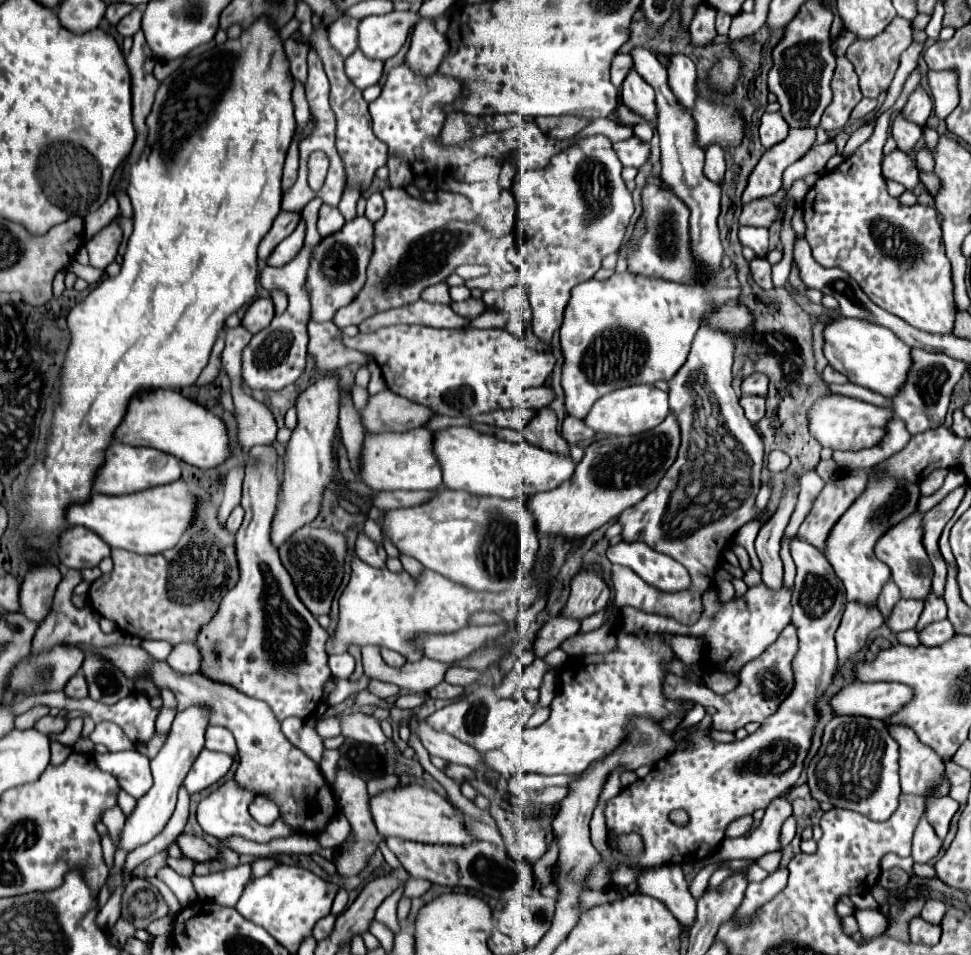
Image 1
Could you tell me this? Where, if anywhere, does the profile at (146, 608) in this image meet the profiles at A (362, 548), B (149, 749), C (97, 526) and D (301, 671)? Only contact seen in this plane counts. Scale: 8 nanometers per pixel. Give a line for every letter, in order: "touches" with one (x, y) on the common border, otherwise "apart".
A: apart
B: apart
C: touches (138, 553)
D: touches (225, 591)

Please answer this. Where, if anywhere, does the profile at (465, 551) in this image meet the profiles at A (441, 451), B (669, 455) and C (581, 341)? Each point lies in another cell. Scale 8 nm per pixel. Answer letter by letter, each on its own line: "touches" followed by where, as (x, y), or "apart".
A: touches (483, 495)
B: touches (532, 515)
C: apart

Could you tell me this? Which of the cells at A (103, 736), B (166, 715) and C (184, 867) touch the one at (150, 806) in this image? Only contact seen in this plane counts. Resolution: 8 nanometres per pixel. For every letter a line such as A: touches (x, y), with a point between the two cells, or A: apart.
A: apart
B: touches (171, 723)
C: apart

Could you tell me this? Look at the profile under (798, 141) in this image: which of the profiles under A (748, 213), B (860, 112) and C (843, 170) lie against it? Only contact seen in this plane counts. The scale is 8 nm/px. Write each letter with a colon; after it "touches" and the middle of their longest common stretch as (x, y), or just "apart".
A: touches (757, 199)
B: apart
C: apart

